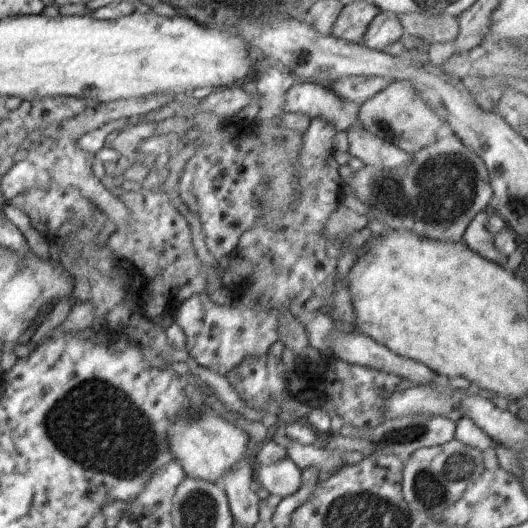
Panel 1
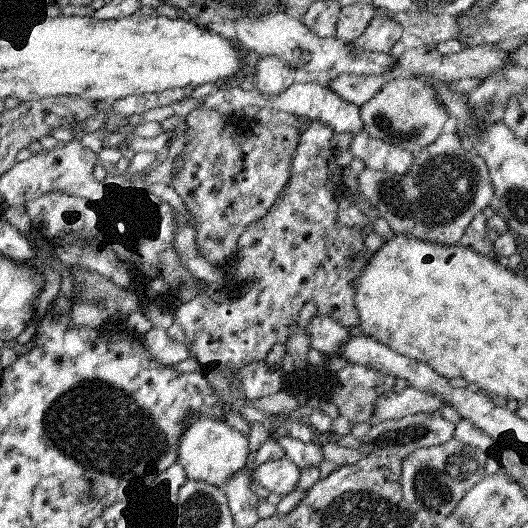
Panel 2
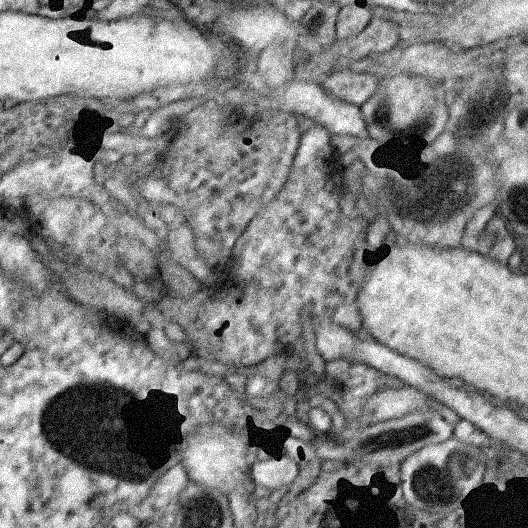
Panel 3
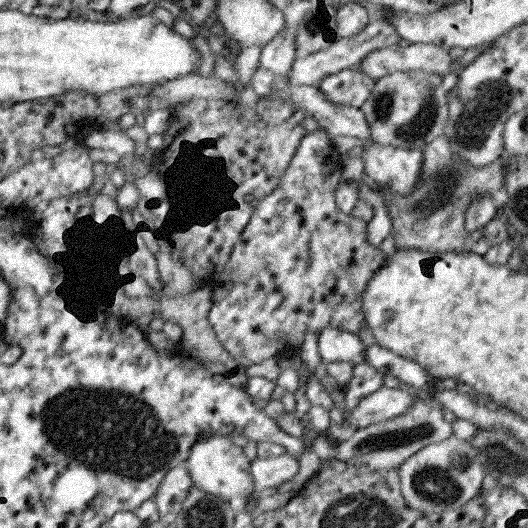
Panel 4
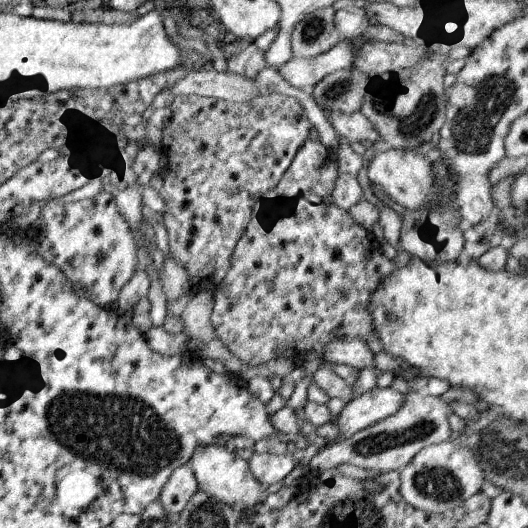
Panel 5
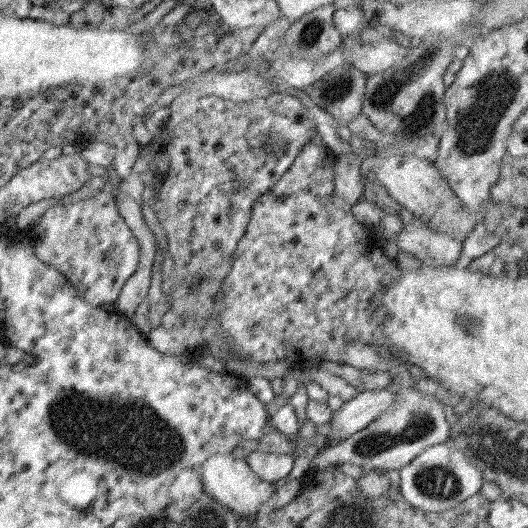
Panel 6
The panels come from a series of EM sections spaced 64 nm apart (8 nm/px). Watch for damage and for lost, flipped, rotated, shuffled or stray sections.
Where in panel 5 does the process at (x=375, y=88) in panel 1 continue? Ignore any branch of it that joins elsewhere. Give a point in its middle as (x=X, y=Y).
(x=342, y=92)

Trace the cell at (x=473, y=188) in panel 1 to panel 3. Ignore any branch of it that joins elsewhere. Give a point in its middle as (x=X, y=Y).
(x=432, y=210)

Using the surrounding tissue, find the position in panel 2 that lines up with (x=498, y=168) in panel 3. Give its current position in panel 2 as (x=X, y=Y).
(x=498, y=168)

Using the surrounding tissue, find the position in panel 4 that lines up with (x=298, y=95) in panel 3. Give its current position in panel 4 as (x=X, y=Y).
(x=298, y=95)

